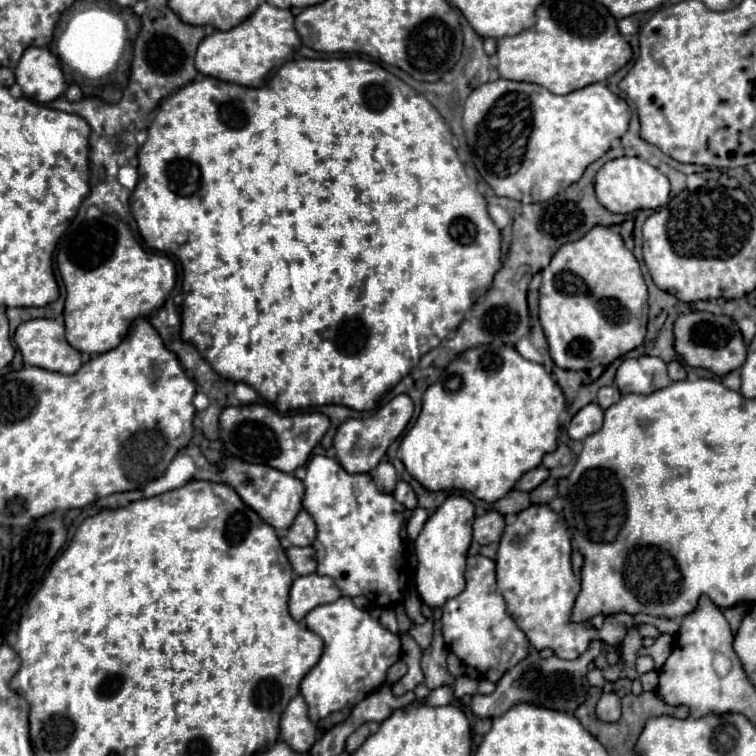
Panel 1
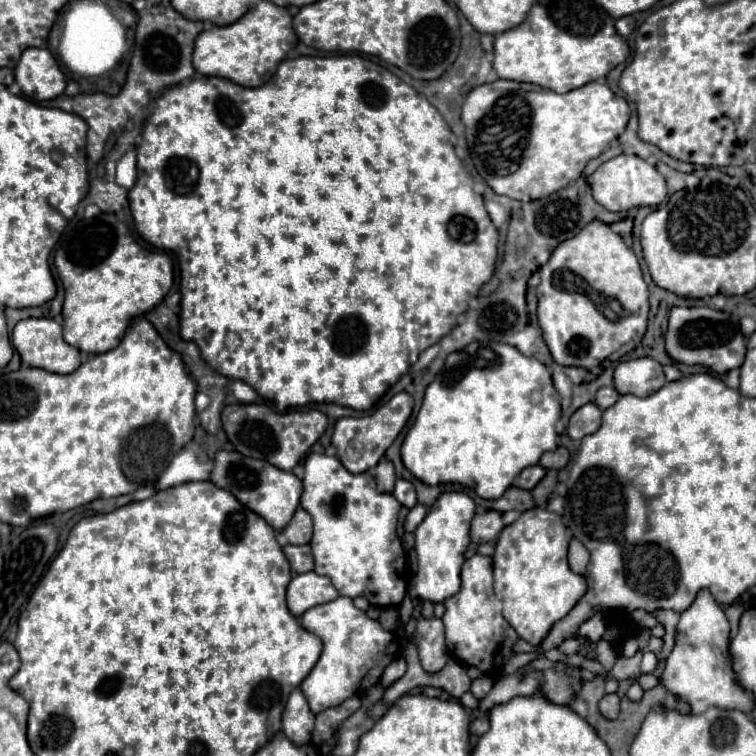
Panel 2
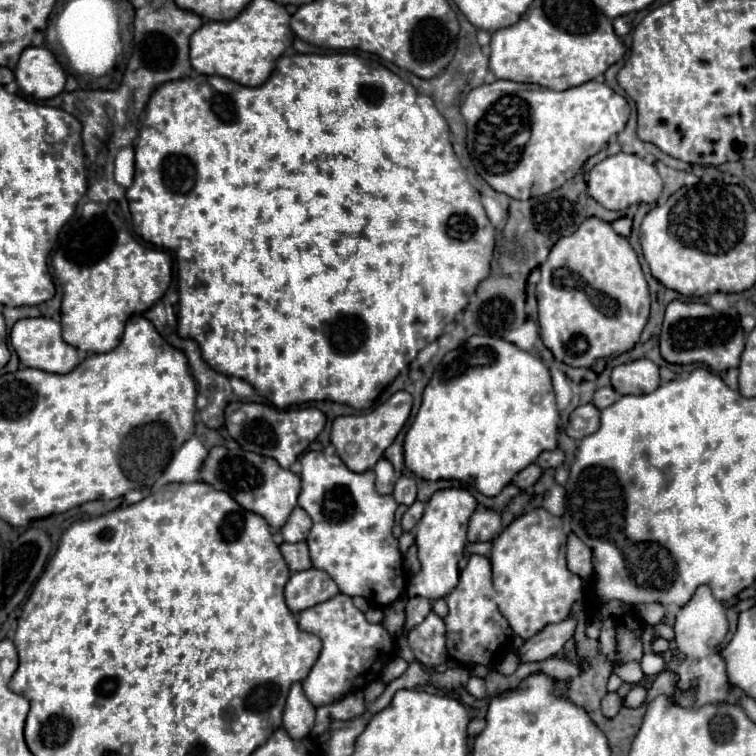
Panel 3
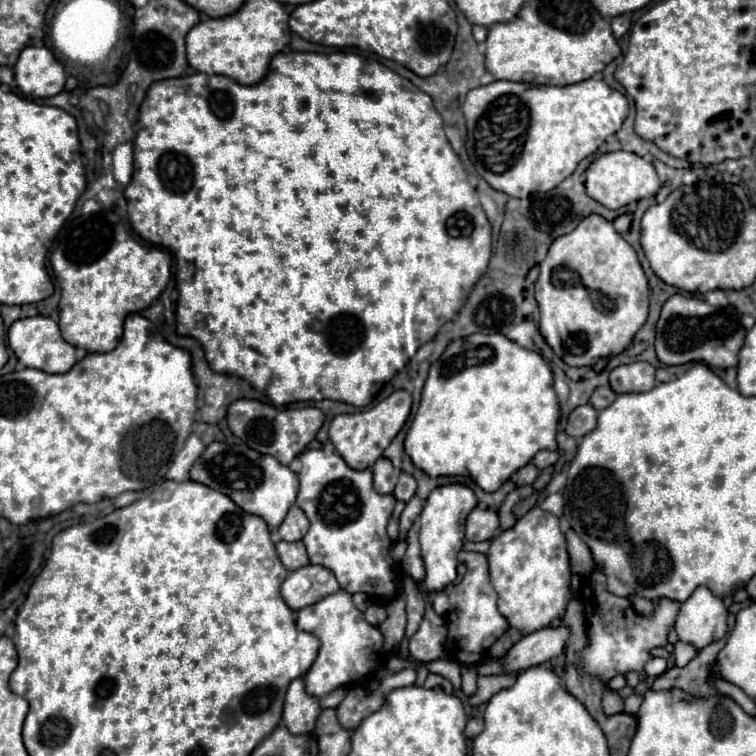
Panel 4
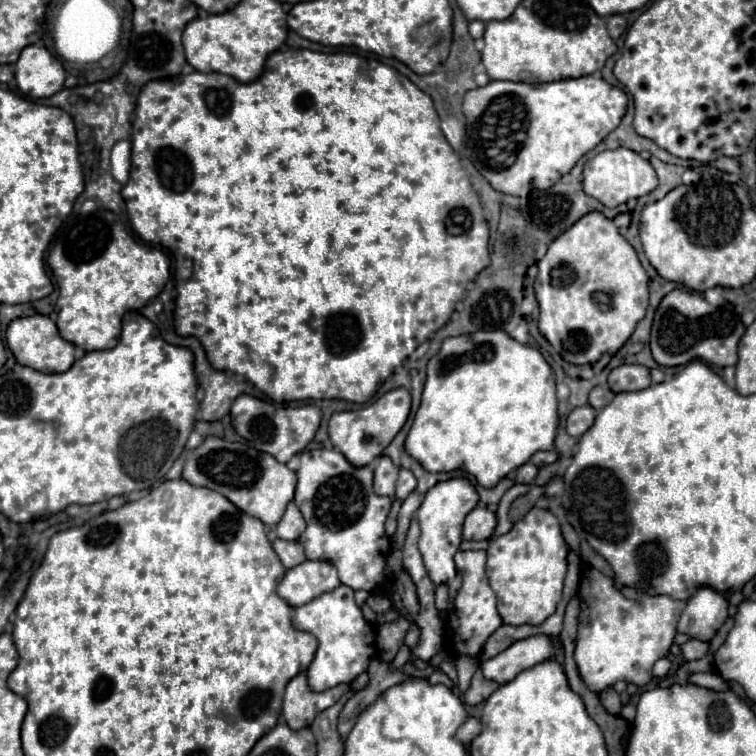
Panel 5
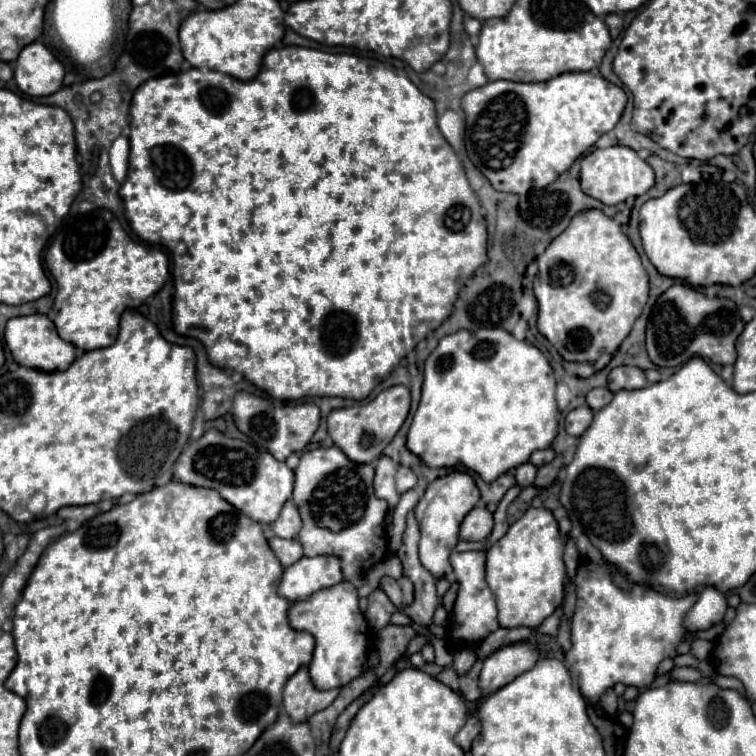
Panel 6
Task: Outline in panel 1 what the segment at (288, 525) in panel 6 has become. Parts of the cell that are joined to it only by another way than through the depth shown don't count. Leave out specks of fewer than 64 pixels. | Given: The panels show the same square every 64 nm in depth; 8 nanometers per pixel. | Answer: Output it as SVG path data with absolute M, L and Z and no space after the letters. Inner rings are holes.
M306 510L296 516L294 524L288 530L288 540L294 546L312 546L312 542L316 540L316 524Z

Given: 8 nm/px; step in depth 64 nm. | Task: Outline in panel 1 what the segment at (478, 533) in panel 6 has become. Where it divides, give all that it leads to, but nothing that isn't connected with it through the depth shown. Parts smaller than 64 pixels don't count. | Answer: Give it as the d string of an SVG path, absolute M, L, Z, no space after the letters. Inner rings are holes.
M496 510L492 512L486 512L484 516L478 516L474 520L474 540L478 544L492 544L492 542L498 542L502 538L502 532L504 532L504 518L502 514L498 514Z

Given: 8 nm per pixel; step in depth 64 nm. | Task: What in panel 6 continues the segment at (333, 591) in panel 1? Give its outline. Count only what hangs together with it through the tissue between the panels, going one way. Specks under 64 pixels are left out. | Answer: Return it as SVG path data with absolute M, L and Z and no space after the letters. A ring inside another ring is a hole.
M336 556L302 558L288 566L282 574L278 594L290 602L300 602L316 594L318 590L336 586L342 582L340 560Z

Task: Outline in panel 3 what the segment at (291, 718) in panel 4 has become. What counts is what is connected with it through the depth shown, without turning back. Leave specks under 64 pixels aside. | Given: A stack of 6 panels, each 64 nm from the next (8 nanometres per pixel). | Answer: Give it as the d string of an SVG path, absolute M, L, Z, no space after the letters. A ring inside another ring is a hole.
M300 682L292 684L284 708L284 730L294 740L302 740L310 734L314 726L314 716L316 716L316 708L304 696L302 684Z

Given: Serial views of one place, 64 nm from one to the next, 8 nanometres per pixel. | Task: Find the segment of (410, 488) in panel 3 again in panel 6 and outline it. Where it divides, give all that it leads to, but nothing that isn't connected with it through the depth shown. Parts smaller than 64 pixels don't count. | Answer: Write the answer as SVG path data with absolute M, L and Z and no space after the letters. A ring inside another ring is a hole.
M400 466L398 472L396 472L396 490L398 490L398 494L404 494L414 486L416 486L414 472L410 468L406 468L406 466Z

